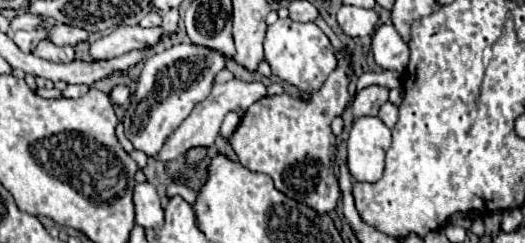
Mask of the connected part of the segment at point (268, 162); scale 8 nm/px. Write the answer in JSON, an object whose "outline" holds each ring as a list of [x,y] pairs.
{"outline":[[[337,53],[339,67],[329,75],[325,85],[311,95],[311,101],[305,103],[301,99],[293,99],[291,95],[275,95],[263,97],[255,101],[241,125],[231,135],[229,143],[237,153],[243,167],[253,173],[269,175],[275,183],[275,189],[285,193],[287,197],[305,203],[317,213],[329,213],[337,207],[339,189],[335,169],[335,135],[329,125],[335,117],[339,117],[345,105],[351,101],[349,95],[349,77],[347,67],[349,61]]]}

